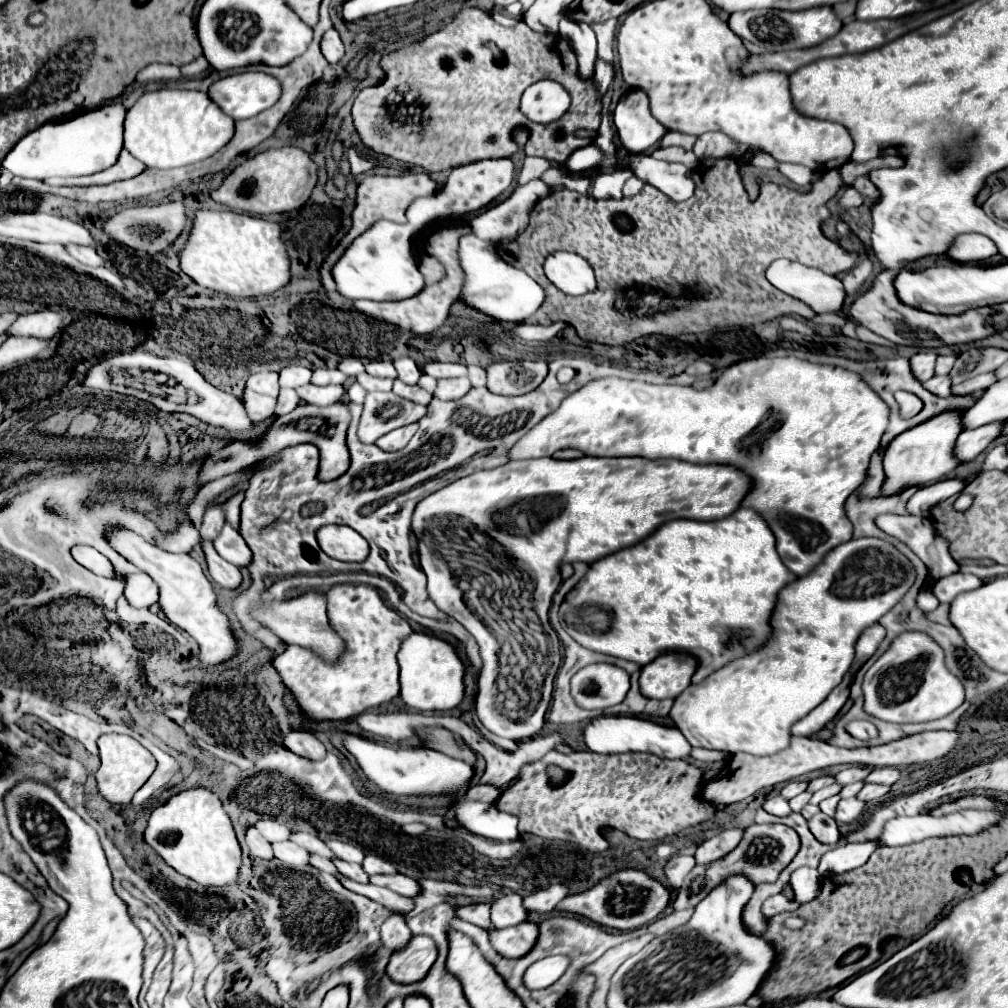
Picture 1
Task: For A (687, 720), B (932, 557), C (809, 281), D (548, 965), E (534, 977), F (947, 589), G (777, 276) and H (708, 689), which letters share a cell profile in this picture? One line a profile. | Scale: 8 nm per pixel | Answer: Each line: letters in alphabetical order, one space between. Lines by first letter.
A H
B
C G
D E
F

